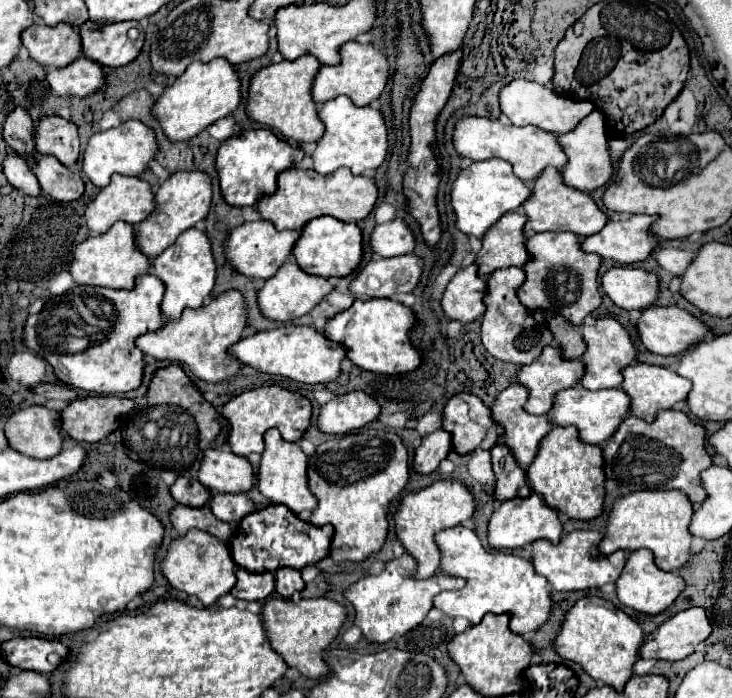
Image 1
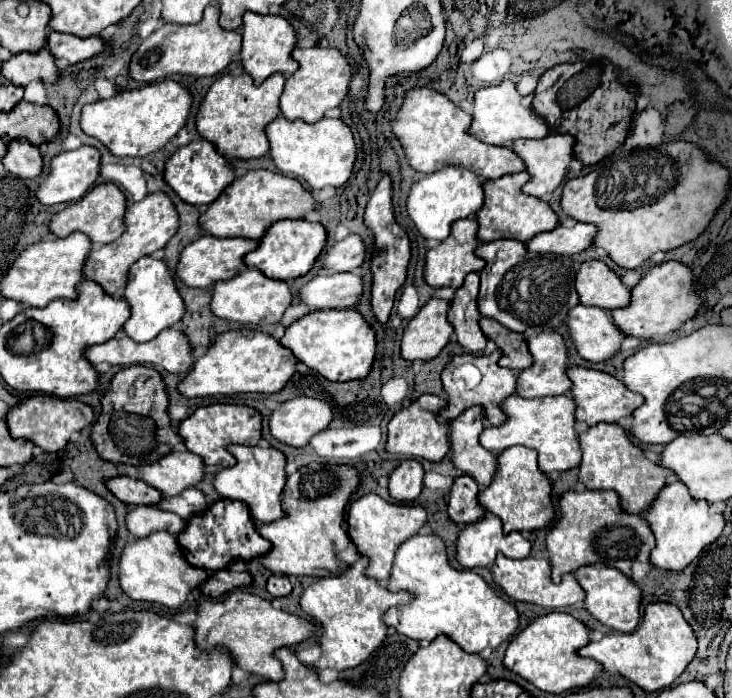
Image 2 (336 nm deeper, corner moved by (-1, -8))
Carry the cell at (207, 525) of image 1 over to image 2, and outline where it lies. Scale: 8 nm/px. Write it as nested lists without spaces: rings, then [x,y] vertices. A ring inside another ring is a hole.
[[[135,506],[127,514],[127,528],[135,536],[149,536],[149,532],[165,530],[169,534],[181,534],[185,530],[187,520],[173,512],[159,510],[155,506]]]

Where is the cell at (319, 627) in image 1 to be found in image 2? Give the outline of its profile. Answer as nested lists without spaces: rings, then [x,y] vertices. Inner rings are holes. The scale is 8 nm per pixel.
[[[233,590],[219,600],[201,600],[197,614],[199,618],[195,620],[193,628],[197,632],[195,640],[199,648],[205,650],[211,646],[221,646],[233,654],[239,668],[251,674],[259,674],[271,682],[279,682],[285,676],[283,664],[275,656],[275,650],[301,644],[317,632],[317,626],[313,622],[277,610],[269,600],[263,600],[243,590]]]

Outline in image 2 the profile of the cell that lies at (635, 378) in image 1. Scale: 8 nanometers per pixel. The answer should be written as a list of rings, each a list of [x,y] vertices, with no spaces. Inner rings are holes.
[[[573,366],[573,368],[569,368],[569,378],[573,382],[571,396],[577,402],[575,418],[579,422],[587,422],[589,426],[595,426],[599,422],[617,422],[625,416],[631,416],[635,412],[635,408],[639,408],[645,402],[643,396],[637,396],[637,392],[629,392],[629,388],[625,388],[625,384],[621,384],[619,378],[615,378],[607,372]]]

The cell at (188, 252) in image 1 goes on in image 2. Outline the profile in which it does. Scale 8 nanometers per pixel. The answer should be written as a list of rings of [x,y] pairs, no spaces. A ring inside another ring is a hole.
[[[143,256],[141,260],[137,260],[137,264],[131,266],[129,282],[127,288],[123,290],[123,298],[127,298],[127,302],[131,304],[131,318],[125,324],[125,332],[135,342],[147,342],[149,336],[157,336],[161,330],[175,326],[185,314],[185,302],[177,292],[167,262],[151,256]],[[133,334],[149,334],[149,336],[133,336]]]

